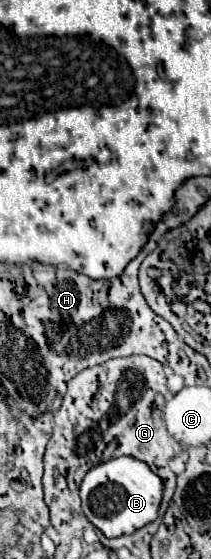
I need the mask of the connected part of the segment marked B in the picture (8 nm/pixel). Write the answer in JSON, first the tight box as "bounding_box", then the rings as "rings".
{"bounding_box":[81,457,163,539],"rings":[[[117,457],[93,467],[81,487],[81,509],[85,517],[109,539],[131,535],[137,529],[157,519],[159,503],[163,497],[161,479],[147,467],[147,463],[133,457]]]}

